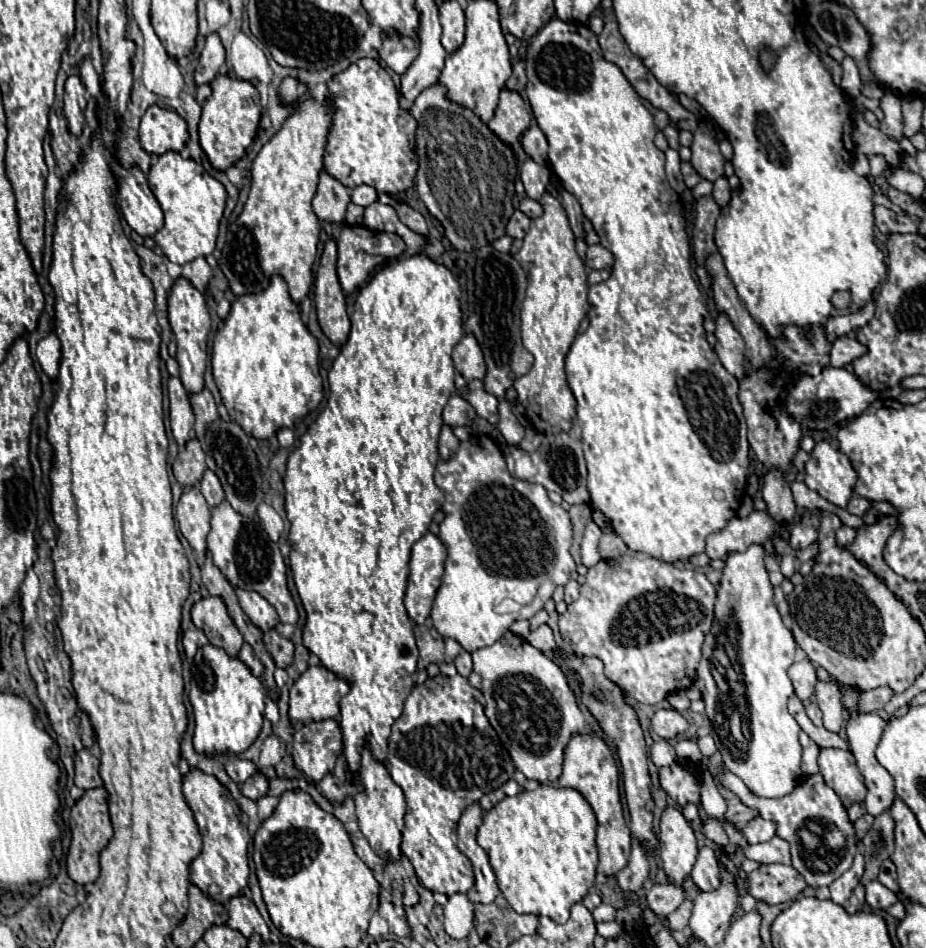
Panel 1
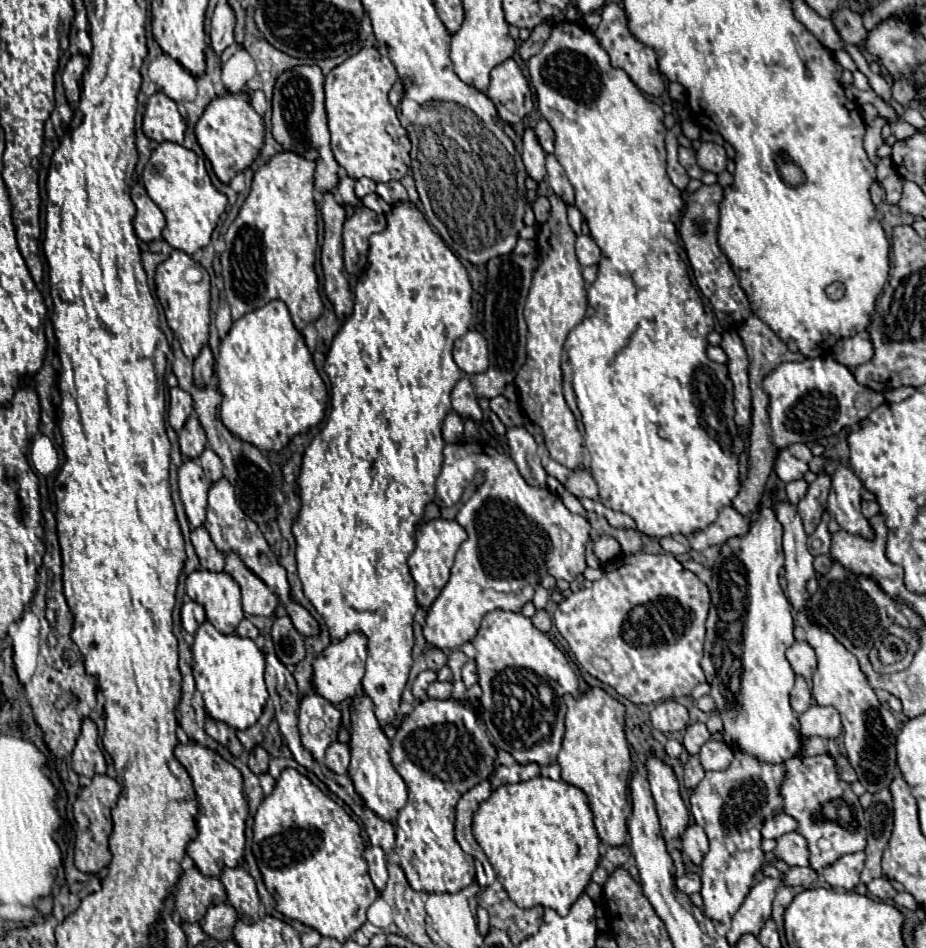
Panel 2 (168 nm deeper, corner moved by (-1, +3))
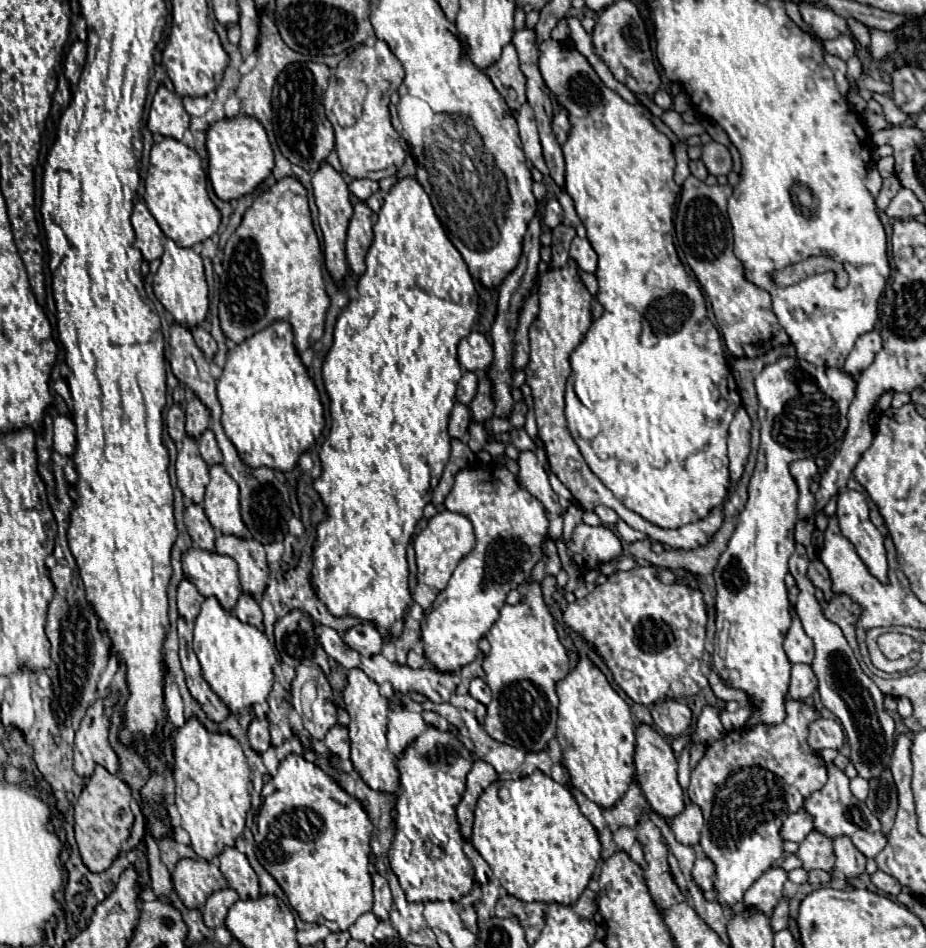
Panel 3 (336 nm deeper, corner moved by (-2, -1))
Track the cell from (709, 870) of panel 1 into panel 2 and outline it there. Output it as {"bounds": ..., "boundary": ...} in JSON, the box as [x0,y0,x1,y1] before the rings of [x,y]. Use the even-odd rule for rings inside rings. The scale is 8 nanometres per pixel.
{"bounds":[682,825,708,867],"boundary":[[[690,825],[686,829],[686,833],[682,835],[682,851],[688,853],[688,857],[692,859],[692,863],[696,867],[702,865],[704,855],[708,853],[708,837],[706,837],[706,833],[704,833],[702,827]]]}

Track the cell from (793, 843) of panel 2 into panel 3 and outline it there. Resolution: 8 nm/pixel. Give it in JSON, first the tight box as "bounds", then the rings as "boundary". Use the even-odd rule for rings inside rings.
{"bounds":[797,831,835,869],"boundary":[[[811,831],[805,841],[799,845],[797,857],[803,861],[803,869],[835,869],[835,853],[833,853],[833,839],[821,831]]]}

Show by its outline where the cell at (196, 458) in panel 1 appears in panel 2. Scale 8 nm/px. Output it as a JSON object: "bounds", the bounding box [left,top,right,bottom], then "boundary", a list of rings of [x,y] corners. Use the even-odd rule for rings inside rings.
{"bounds":[178,417,206,459],"boundary":[[[190,417],[190,421],[186,421],[178,437],[180,437],[180,451],[186,459],[198,459],[200,453],[206,449],[206,433],[196,417]]]}

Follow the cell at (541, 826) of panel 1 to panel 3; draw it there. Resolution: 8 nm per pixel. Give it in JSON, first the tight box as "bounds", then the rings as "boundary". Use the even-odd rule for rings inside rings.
{"bounds":[471,771,601,905],"boundary":[[[543,771],[515,781],[493,781],[477,801],[471,843],[491,867],[493,877],[521,901],[573,905],[601,857],[597,831],[579,811],[571,791]]]}

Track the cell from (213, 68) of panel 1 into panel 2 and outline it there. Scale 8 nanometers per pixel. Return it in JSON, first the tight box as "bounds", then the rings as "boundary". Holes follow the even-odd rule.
{"bounds":[210,3,234,55],"boundary":[[[220,3],[214,11],[210,43],[216,55],[222,55],[222,51],[234,43],[234,13],[228,3]]]}

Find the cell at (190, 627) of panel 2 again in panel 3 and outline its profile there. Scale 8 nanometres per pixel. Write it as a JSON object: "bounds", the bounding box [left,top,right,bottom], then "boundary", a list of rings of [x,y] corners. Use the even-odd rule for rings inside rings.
{"bounds":[177,579,205,623],"boundary":[[[183,579],[177,587],[177,607],[179,607],[179,613],[183,617],[187,617],[189,623],[195,621],[195,617],[199,615],[199,605],[205,601],[205,597],[197,591],[197,587],[189,581],[189,579]]]}

